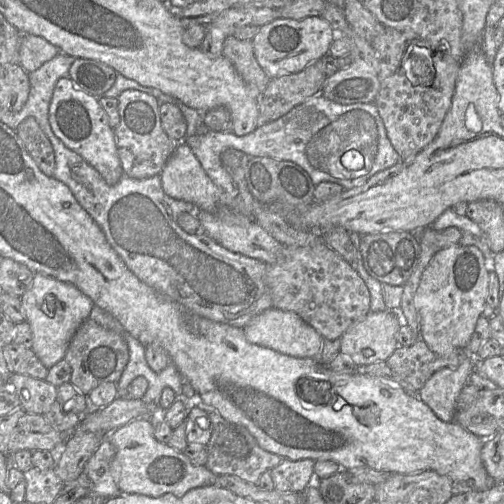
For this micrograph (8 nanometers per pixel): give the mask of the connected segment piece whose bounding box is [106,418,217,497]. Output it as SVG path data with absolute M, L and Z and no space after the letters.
M150 418L134 420L115 429L106 438L116 450L110 464L110 472L121 493L151 497L171 493L176 497L182 497L193 488L215 484L217 479L217 475L205 465L194 465L183 452L159 442L154 436Z

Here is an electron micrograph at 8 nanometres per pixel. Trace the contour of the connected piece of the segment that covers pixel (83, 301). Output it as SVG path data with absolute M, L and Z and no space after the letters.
M34 273L31 286L20 297L24 320L32 331L32 351L50 369L65 356L69 343L80 325L89 317L94 303L71 283Z

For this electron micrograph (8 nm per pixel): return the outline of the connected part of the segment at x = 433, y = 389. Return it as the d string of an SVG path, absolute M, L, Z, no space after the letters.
M468 357L458 367L446 367L434 373L416 394L444 422L453 422L457 398L474 371L474 360Z

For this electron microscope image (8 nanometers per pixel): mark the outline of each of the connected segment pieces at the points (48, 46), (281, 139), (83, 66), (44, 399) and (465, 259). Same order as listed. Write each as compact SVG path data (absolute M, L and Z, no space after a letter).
M21 34L19 64L30 73L60 53L59 49L44 38L32 34Z
M316 93L303 103L297 105L284 116L275 121L258 126L253 132L237 136L231 132L207 131L186 137L184 141L193 151L202 168L211 179L217 175L217 181L227 184L231 178L221 161L221 154L227 149L236 149L249 157L269 157L276 160L291 161L302 167L311 177L314 186L321 182L335 182L343 189L351 189L363 185L376 173L386 170L401 161L387 137L385 126L375 103L339 104Z
M75 58L68 71L68 76L79 89L97 98L103 97L112 87L117 74L111 66L86 58Z
M11 374L8 381L26 413L46 414L56 401L57 387L45 380Z
M451 245L449 247L442 248L436 252L436 254L429 262L428 266L423 271L420 283L415 293L415 307L419 317L419 337L426 343L427 347L433 353L440 356L449 356L455 349L463 349L468 345L471 336L475 330L477 320L480 316L482 316L484 306L486 304L488 286L489 286L489 276L488 271L485 267L485 258L482 252L476 246Z

